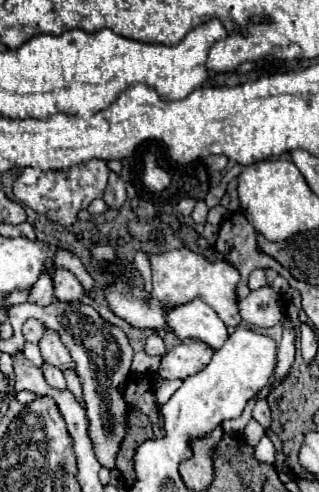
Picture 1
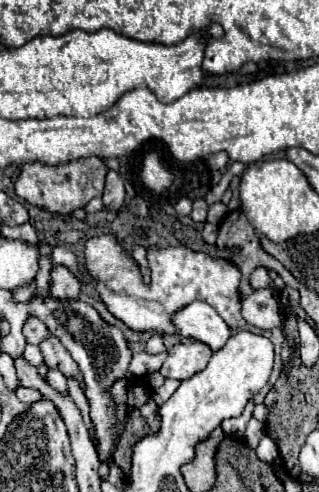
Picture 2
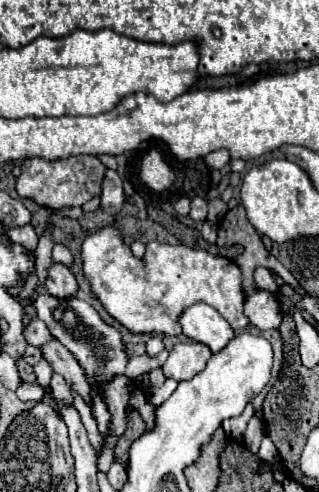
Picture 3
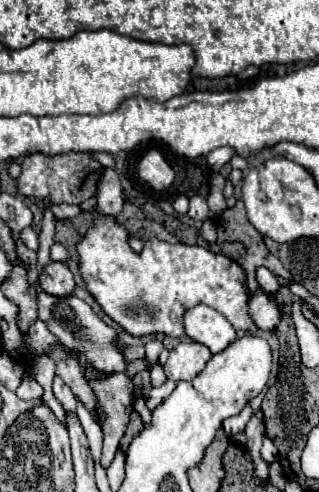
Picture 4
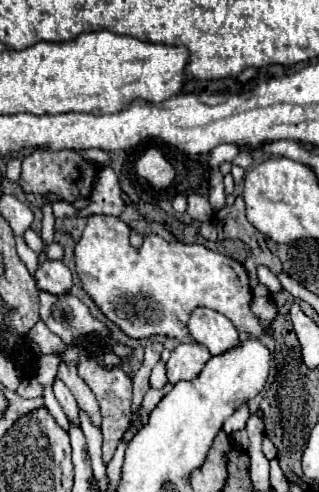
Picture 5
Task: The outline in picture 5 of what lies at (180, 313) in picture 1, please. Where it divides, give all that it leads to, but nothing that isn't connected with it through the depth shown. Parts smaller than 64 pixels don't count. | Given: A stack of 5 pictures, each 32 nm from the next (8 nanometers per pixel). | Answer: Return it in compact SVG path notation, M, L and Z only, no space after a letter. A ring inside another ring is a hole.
M196 308L190 316L188 328L190 336L198 344L204 344L212 356L224 354L240 344L240 334L232 322L210 308Z

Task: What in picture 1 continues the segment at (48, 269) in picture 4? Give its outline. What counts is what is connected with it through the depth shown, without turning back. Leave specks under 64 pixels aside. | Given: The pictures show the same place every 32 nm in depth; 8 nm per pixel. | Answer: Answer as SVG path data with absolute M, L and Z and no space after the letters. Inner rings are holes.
M56 268L52 272L52 282L54 282L54 296L64 302L78 302L84 296L82 284L76 280L72 272L66 268Z

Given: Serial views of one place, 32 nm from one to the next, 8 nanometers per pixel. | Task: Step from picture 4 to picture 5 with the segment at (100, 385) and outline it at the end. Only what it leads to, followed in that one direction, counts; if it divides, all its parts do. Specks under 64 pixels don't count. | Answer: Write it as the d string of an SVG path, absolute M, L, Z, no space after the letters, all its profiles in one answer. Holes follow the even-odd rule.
M88 358L78 364L78 376L90 386L94 396L100 402L102 410L102 434L104 434L104 462L108 464L112 460L112 450L116 450L118 440L124 436L128 422L130 422L130 402L132 402L132 380L122 372L122 368L110 368L102 366L96 360Z

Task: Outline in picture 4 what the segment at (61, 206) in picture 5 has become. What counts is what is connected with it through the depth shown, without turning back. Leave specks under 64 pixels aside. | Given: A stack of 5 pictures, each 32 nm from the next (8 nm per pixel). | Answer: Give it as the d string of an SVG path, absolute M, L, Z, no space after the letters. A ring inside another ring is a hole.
M54 204L52 206L52 212L58 220L64 220L64 218L74 218L80 214L80 208L78 206L72 206L72 204Z

